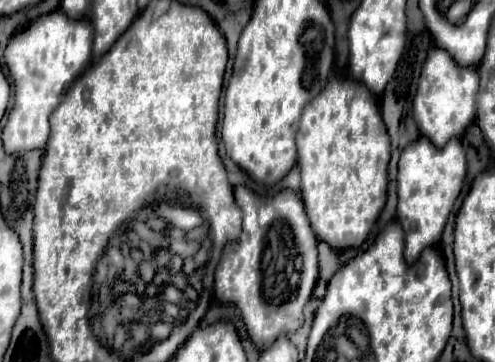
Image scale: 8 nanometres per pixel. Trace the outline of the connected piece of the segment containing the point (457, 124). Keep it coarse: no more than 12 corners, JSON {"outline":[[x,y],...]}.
{"outline":[[437,48],[413,98],[435,146],[475,120],[479,74]]}

